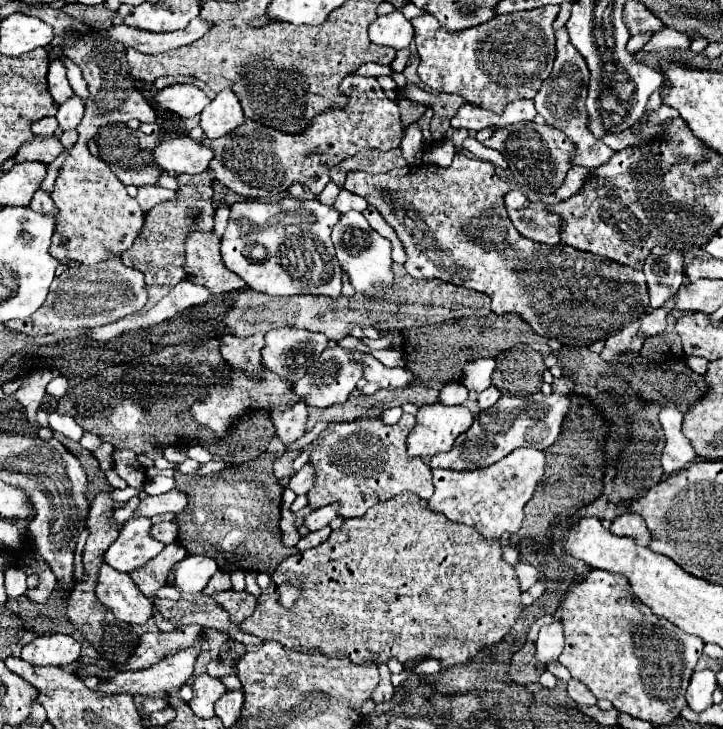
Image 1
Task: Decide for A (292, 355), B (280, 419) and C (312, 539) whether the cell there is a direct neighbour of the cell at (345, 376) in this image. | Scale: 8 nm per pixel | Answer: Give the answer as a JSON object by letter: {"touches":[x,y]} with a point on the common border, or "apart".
{"A":{"touches":[310,367]},"B":{"touches":[304,403]},"C":"apart"}

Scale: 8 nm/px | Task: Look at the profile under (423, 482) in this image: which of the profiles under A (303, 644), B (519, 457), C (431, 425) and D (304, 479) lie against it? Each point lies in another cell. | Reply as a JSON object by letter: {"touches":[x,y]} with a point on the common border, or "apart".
{"A":{"touches":[387,500]},"B":{"touches":[432,484]},"C":{"touches":[406,441]},"D":{"touches":[315,476]}}

